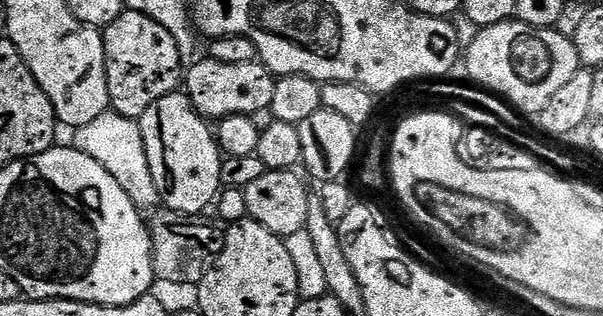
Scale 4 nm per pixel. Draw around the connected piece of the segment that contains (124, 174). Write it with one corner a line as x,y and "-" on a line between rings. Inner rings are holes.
109,109
102,113
102,117
94,117
90,125
75,128
74,135
76,150
94,157
94,161
98,161
98,165
102,165
102,169
106,169
106,173
126,189
126,197
130,197
136,207
156,209
161,206
158,185
154,185
154,173
150,173
150,161
146,157
146,145
137,120
127,119

